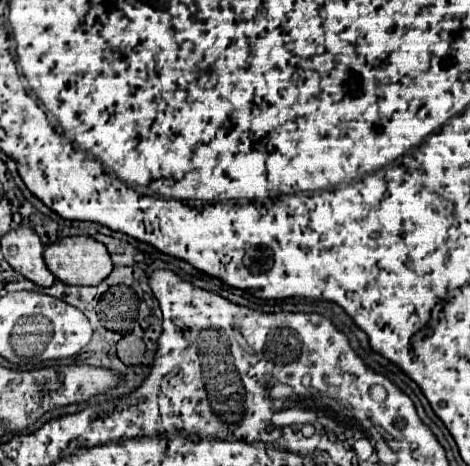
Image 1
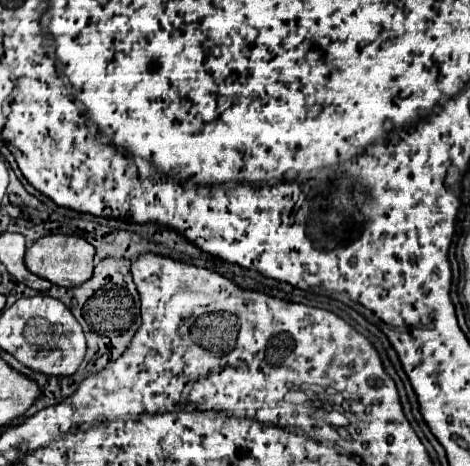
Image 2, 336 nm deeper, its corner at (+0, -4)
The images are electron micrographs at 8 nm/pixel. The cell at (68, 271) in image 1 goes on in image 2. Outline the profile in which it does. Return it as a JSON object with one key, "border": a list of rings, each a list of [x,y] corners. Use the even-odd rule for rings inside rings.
{"border":[[[46,235],[34,241],[26,251],[26,267],[54,285],[62,287],[76,287],[90,279],[94,271],[94,247],[82,237],[68,237],[68,235]]]}

